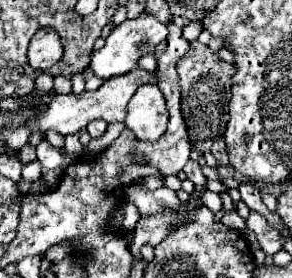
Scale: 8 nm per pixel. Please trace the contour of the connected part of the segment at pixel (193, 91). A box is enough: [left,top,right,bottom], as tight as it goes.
[177,41,237,153]

